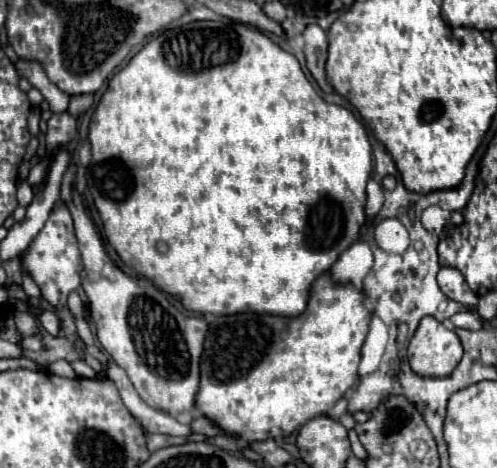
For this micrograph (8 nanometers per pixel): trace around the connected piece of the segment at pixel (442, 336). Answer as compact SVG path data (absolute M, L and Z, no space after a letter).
M423 317L411 343L409 343L409 365L411 369L421 375L421 377L447 377L453 373L453 369L457 367L457 363L463 357L463 345L457 337L455 331L447 329L441 321L437 321L435 317Z

